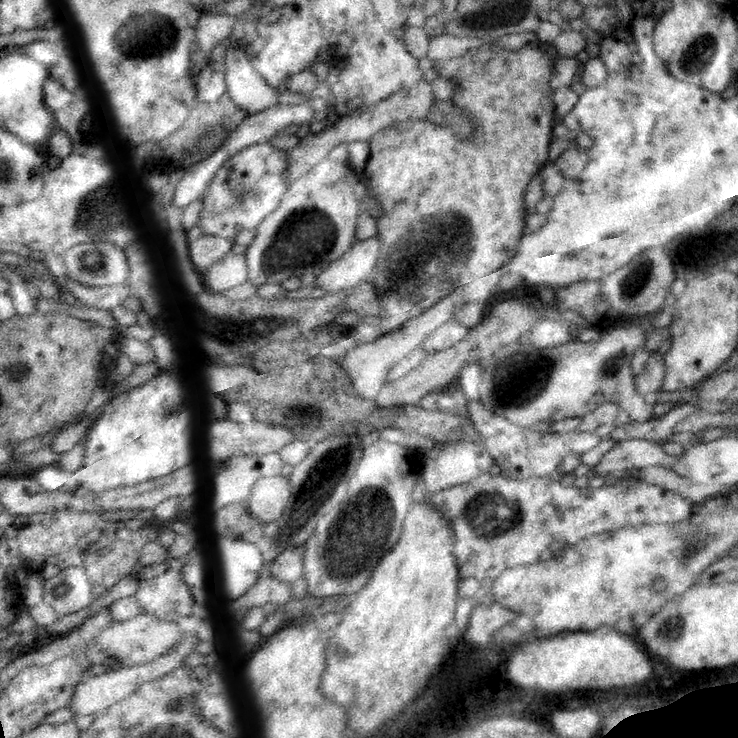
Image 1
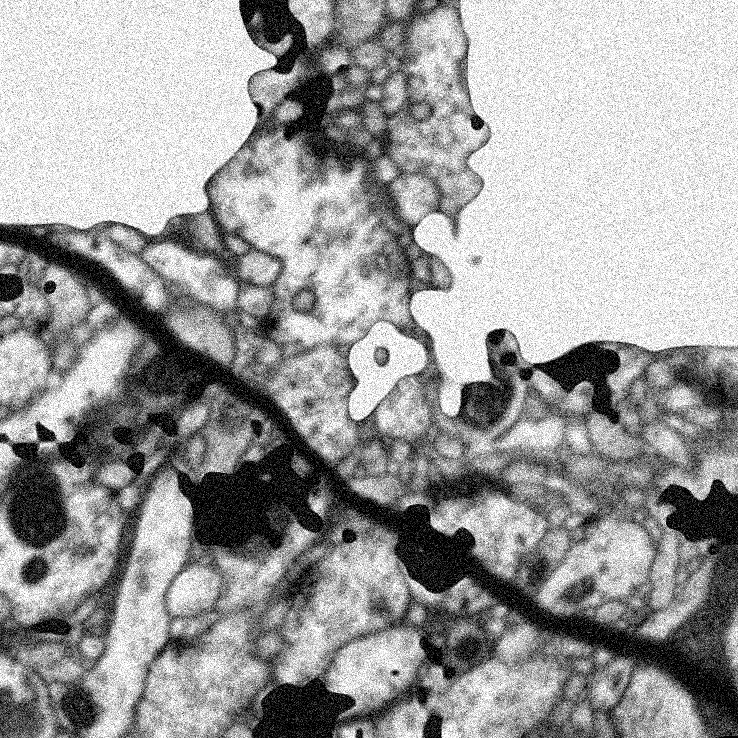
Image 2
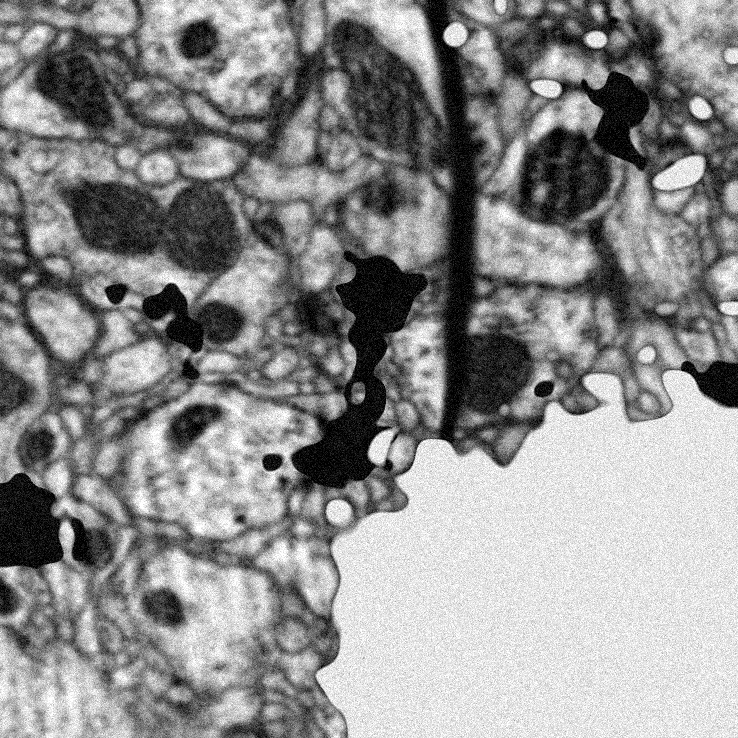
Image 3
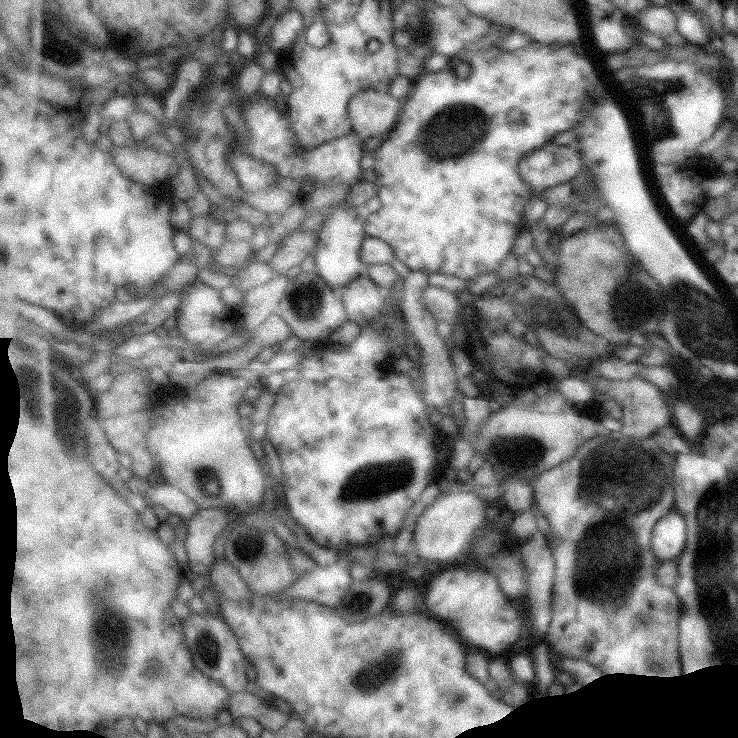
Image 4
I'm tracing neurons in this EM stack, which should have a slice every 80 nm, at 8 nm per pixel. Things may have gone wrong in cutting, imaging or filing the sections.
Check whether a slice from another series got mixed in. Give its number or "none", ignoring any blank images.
1

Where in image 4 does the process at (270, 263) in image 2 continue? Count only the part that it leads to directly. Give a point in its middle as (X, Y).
(569, 166)

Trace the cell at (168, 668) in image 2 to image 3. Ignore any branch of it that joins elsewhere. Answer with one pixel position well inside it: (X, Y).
(163, 240)

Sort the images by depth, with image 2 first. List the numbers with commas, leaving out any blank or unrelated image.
2, 4, 3

